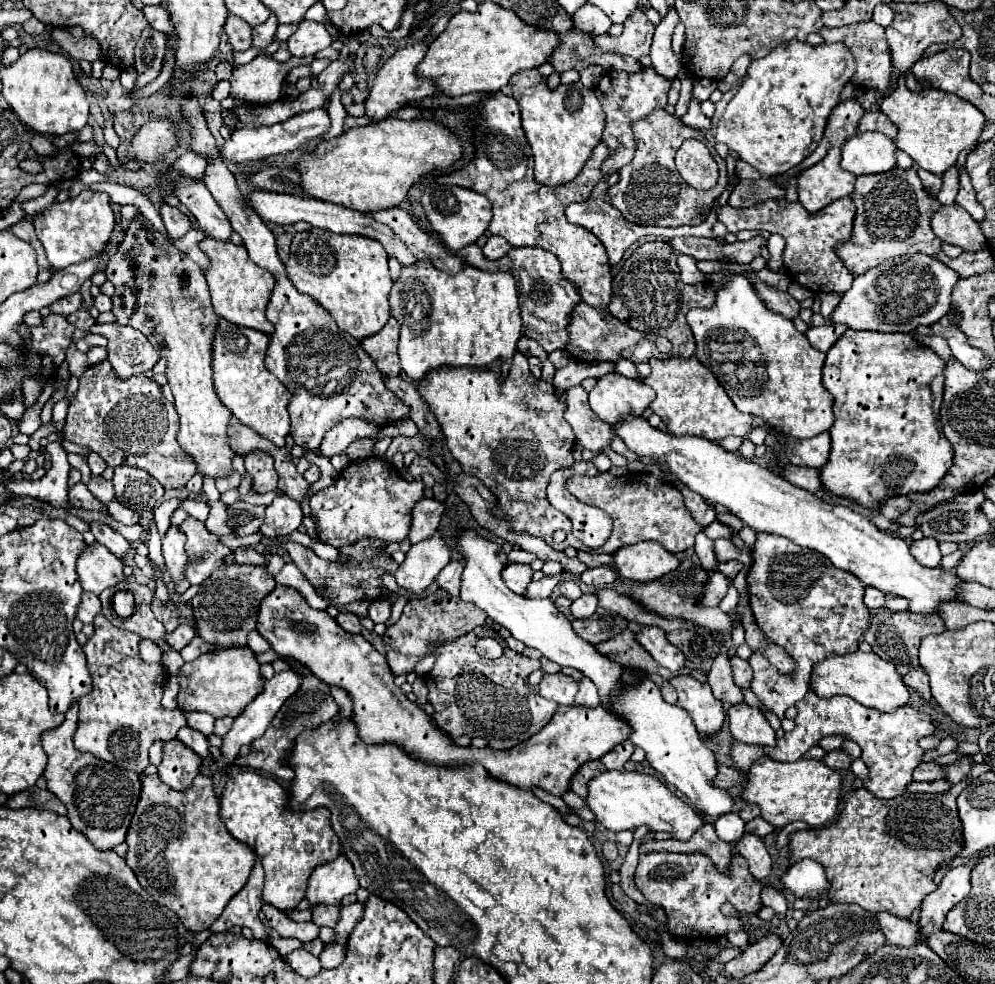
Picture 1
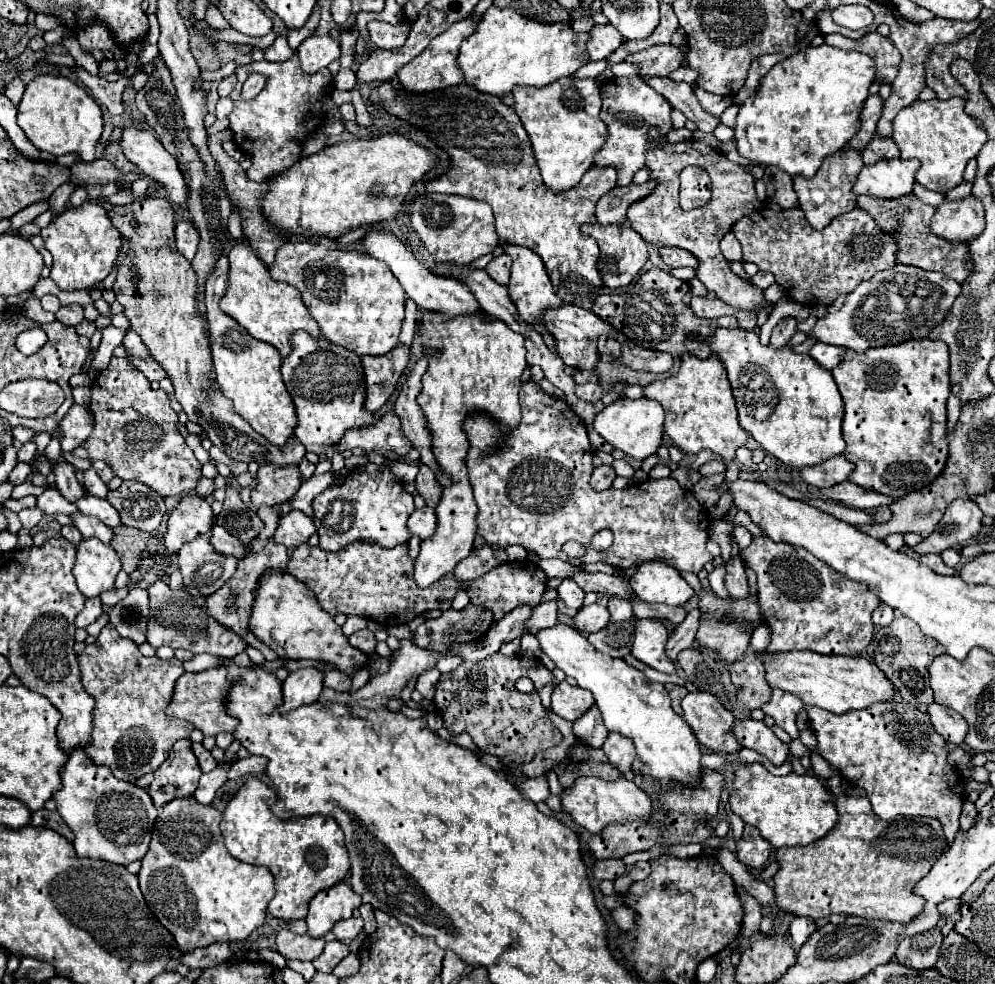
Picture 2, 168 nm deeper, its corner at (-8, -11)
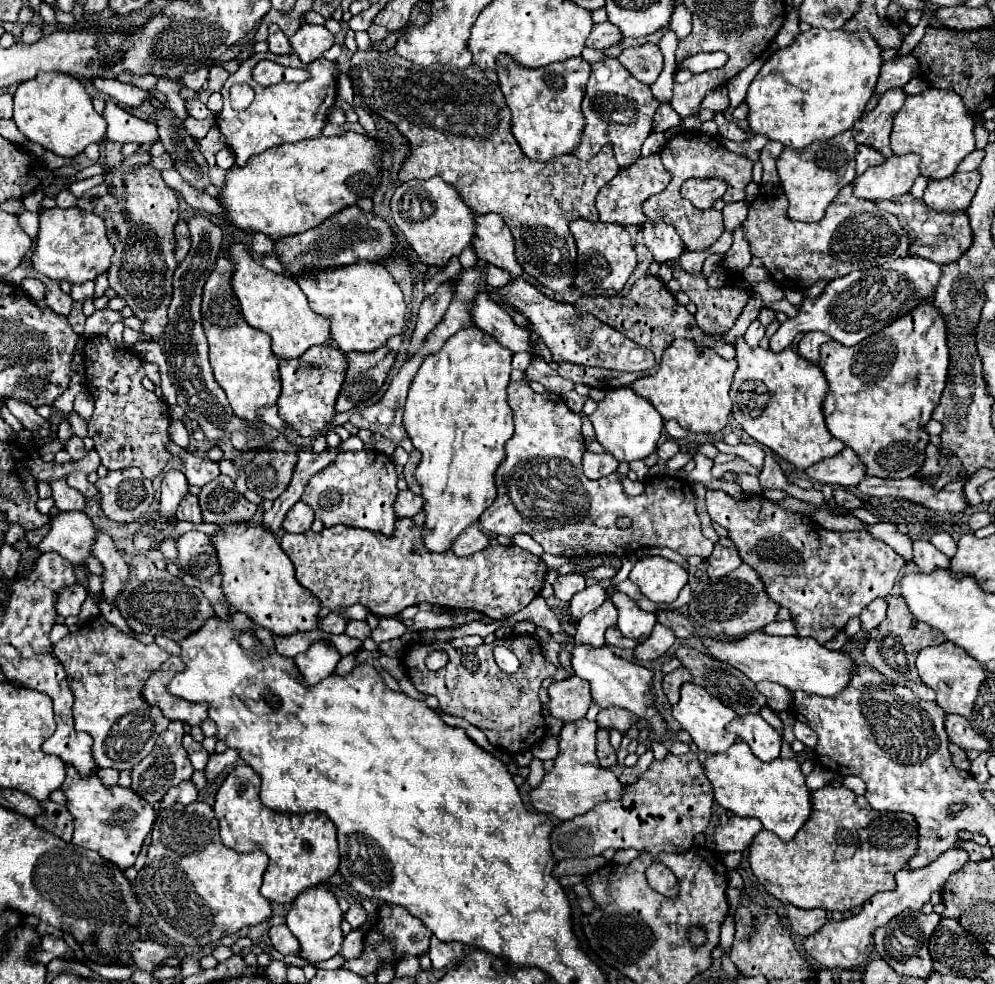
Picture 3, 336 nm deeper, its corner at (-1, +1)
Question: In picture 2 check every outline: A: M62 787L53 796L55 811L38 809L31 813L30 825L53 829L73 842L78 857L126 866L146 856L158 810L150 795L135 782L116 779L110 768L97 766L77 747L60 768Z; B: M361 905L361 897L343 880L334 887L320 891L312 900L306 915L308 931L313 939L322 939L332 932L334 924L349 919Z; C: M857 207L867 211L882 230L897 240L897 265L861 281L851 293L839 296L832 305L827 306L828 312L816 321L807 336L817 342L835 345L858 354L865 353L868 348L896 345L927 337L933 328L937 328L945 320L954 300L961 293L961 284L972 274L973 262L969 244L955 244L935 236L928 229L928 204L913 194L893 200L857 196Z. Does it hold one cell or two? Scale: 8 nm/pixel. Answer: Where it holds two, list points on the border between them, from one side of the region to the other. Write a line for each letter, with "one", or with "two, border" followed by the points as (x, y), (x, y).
A: two, border (55, 809), (73, 832), (73, 842)
B: one
C: two, border (897, 263), (901, 262), (927, 270), (943, 272), (960, 284)

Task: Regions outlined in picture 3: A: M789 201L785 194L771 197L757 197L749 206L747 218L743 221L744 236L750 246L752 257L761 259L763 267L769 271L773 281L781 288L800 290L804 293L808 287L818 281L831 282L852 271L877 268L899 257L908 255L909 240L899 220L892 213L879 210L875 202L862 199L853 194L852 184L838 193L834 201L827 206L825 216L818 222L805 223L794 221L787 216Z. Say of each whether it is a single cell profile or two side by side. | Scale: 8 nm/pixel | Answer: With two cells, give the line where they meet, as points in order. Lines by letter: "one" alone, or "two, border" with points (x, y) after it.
A: one

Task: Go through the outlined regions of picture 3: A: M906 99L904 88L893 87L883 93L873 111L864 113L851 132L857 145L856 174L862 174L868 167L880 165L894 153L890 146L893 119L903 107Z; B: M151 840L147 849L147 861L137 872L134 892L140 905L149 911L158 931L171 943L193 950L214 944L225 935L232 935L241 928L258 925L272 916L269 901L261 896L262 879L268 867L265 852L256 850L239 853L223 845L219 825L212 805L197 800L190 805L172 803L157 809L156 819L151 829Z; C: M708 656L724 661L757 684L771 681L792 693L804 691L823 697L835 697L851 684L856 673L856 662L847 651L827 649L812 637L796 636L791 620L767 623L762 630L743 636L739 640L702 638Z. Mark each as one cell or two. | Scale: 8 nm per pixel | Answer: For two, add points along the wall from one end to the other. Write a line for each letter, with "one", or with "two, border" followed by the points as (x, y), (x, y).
A: two, border (858, 144), (873, 146), (885, 158)
B: one
C: two, border (761, 630), (772, 635), (795, 636)

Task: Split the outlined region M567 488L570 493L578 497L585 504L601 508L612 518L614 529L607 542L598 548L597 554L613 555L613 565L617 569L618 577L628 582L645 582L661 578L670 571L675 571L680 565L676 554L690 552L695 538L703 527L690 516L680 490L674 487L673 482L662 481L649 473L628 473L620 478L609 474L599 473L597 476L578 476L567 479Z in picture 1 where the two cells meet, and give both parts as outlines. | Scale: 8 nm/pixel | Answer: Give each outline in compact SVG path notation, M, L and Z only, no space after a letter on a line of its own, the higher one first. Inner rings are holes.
M645 471L628 473L620 478L609 472L593 477L578 476L567 479L566 485L578 500L601 508L612 518L612 535L596 550L597 554L613 555L621 547L647 540L659 542L671 554L690 552L696 536L703 531L703 527L690 516L682 493L674 487L673 482L662 481Z
M647 540L627 545L613 554L618 577L628 582L645 582L661 578L680 565L676 554L668 553L659 542Z

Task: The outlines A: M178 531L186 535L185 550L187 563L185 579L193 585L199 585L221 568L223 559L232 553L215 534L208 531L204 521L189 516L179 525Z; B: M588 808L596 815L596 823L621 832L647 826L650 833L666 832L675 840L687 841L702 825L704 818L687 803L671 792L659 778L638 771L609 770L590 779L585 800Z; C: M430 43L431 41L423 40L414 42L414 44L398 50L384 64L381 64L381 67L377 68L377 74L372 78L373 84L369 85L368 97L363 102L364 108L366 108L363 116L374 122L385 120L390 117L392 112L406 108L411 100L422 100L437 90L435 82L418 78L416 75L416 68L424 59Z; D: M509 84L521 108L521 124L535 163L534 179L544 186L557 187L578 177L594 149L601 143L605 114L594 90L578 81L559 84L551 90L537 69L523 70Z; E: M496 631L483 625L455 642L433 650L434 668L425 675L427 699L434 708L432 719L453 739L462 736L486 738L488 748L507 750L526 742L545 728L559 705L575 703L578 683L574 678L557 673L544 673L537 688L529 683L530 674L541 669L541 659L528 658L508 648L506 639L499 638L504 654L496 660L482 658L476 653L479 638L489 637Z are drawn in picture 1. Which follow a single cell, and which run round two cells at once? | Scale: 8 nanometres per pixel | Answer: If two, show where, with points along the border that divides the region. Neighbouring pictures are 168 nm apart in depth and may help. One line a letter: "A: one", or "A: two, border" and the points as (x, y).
A: one
B: one
C: one
D: one
E: two, border (536, 688), (535, 690), (539, 695), (559, 704)

